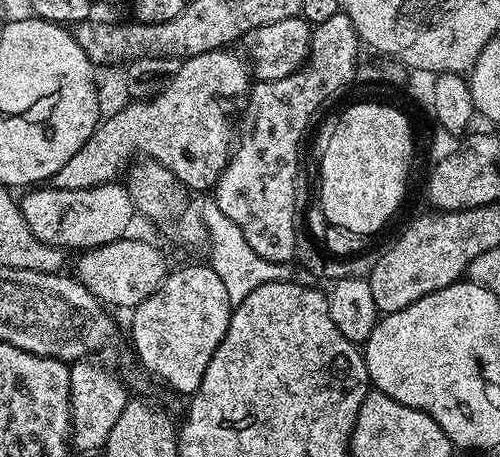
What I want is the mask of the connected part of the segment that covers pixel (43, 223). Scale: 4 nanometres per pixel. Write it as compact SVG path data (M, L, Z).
M117 181L103 183L89 191L54 191L52 189L41 191L45 189L33 189L30 190L33 191L30 195L20 196L21 212L27 221L27 225L31 225L31 233L35 233L35 237L39 237L39 241L43 241L52 247L88 249L107 245L111 241L122 238L128 232L125 230L128 229L129 222L135 219L133 198L129 196L128 186L121 184L120 187L119 184L120 182Z

